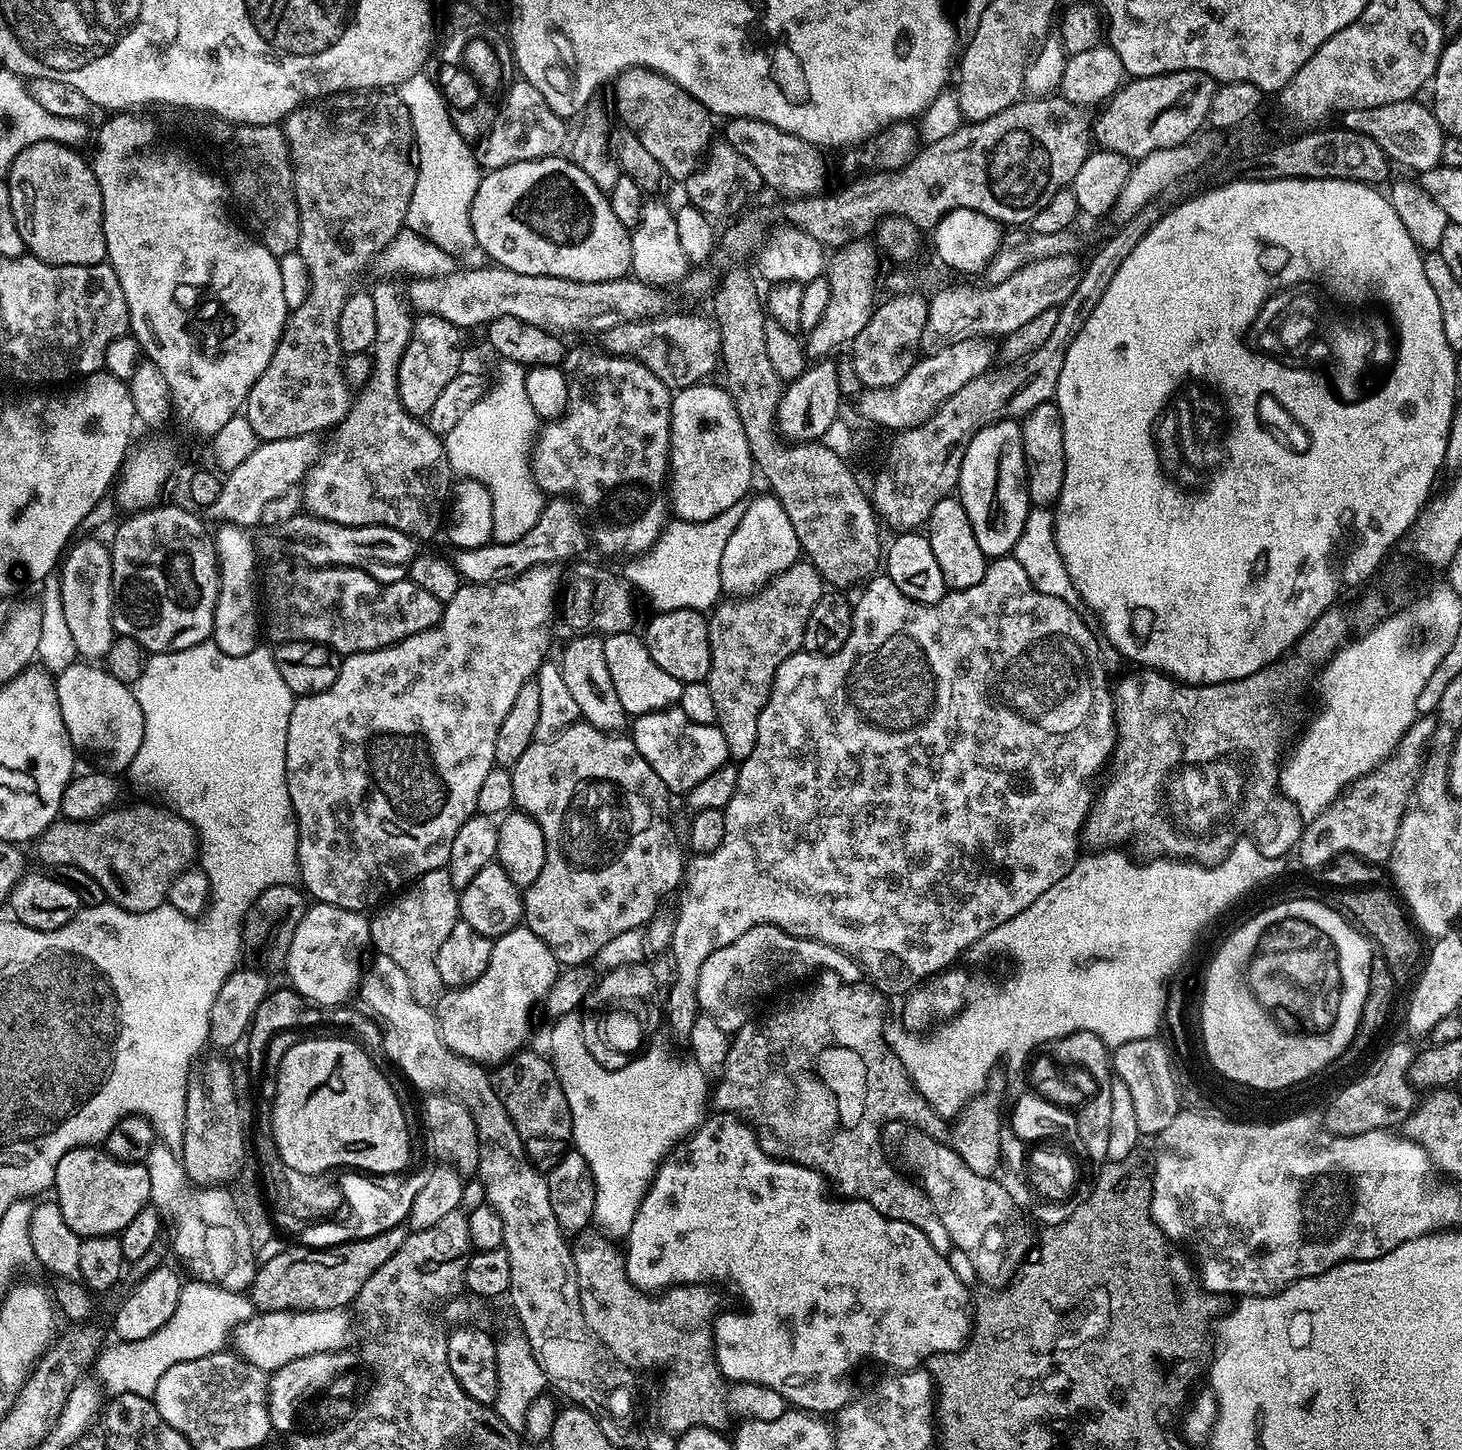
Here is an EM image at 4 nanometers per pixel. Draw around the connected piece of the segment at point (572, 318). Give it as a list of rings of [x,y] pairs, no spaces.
[[[499,266],[487,267],[468,268],[465,272],[453,270],[439,278],[420,278],[424,280],[416,280],[408,288],[410,302],[417,313],[441,316],[461,330],[476,328],[479,324],[486,326],[492,320],[509,316],[557,334],[603,334],[619,324],[646,320],[662,312],[659,291],[635,278],[578,282],[542,274],[518,274]]]

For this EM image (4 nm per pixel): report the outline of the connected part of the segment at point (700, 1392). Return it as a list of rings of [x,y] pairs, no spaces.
[[[585,1230],[575,1237],[572,1257],[576,1263],[576,1277],[580,1287],[580,1305],[588,1323],[588,1329],[596,1333],[617,1358],[629,1368],[664,1368],[664,1424],[669,1433],[679,1434],[693,1426],[723,1429],[728,1420],[728,1408],[724,1405],[726,1381],[716,1365],[716,1349],[712,1342],[712,1326],[716,1304],[709,1289],[699,1285],[671,1288],[667,1294],[653,1298],[628,1280],[624,1258],[619,1248],[607,1236],[596,1230]]]

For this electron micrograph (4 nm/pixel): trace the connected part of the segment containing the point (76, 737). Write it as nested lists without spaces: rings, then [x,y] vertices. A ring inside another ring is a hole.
[[[88,662],[79,663],[68,667],[65,665],[55,677],[59,710],[68,737],[77,749],[84,748],[107,756],[111,771],[125,771],[138,754],[145,733],[145,719],[135,691],[129,685],[118,682],[107,669]]]

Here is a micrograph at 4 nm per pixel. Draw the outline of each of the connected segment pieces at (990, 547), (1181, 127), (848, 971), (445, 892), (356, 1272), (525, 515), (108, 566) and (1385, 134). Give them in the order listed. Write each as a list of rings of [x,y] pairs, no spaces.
[[[999,420],[974,434],[970,446],[966,446],[966,454],[962,458],[962,470],[958,485],[958,499],[966,510],[966,518],[970,518],[970,526],[974,526],[974,539],[985,558],[1007,556],[1015,549],[1018,534],[1022,534],[1022,526],[1026,526],[1030,501],[1028,498],[1028,467],[1022,446],[1020,424],[1014,420]]]
[[[1198,70],[1129,79],[1099,109],[1100,117],[1090,128],[1091,135],[1101,149],[1124,155],[1131,162],[1158,150],[1189,143],[1192,135],[1205,127],[1216,87],[1218,82],[1214,77]]]
[[[759,924],[746,934],[741,934],[730,942],[730,946],[722,946],[722,950],[714,950],[706,962],[695,973],[694,983],[696,986],[695,1003],[703,1015],[708,1016],[717,1023],[717,1026],[727,1034],[735,1034],[742,1026],[746,1026],[753,1019],[756,1007],[767,996],[775,994],[779,988],[788,988],[799,980],[815,977],[817,974],[832,972],[839,980],[856,982],[861,979],[862,968],[851,956],[847,956],[842,950],[838,950],[829,944],[823,944],[817,940],[807,940],[801,936],[790,934],[782,930],[777,924]]]
[[[442,867],[419,877],[385,904],[388,904],[385,908],[377,907],[371,913],[368,922],[371,947],[376,947],[379,955],[390,958],[390,962],[395,962],[406,973],[410,990],[414,990],[414,998],[418,998],[422,1006],[435,1009],[438,998],[446,990],[438,975],[436,959],[442,942],[446,942],[450,930],[454,930],[460,919],[460,892],[454,886],[447,867]]]
[[[403,1225],[394,1226],[382,1233],[362,1240],[348,1240],[332,1247],[305,1248],[295,1246],[285,1252],[276,1252],[261,1263],[252,1280],[250,1299],[260,1312],[293,1312],[295,1310],[347,1309],[348,1303],[360,1295],[370,1274],[385,1265],[397,1253],[407,1236]]]
[[[500,360],[498,366],[500,366],[500,373],[496,376],[496,385],[493,388],[489,387],[466,410],[466,414],[458,418],[454,430],[450,430],[447,436],[443,437],[443,442],[453,473],[469,480],[482,482],[486,490],[490,490],[494,510],[492,540],[498,544],[509,544],[522,538],[526,530],[534,527],[540,517],[540,511],[544,509],[545,501],[530,469],[530,447],[538,430],[538,417],[534,414],[534,406],[530,406],[530,398],[526,398],[525,365]]]
[[[80,540],[67,549],[58,568],[67,639],[74,642],[83,659],[96,662],[107,657],[114,639],[112,631],[112,553],[100,540]]]
[[[1413,98],[1367,108],[1355,113],[1354,127],[1357,132],[1366,134],[1378,146],[1382,146],[1383,152],[1395,165],[1398,163],[1423,174],[1441,165],[1445,157],[1446,134],[1431,107],[1420,102],[1422,101]]]

